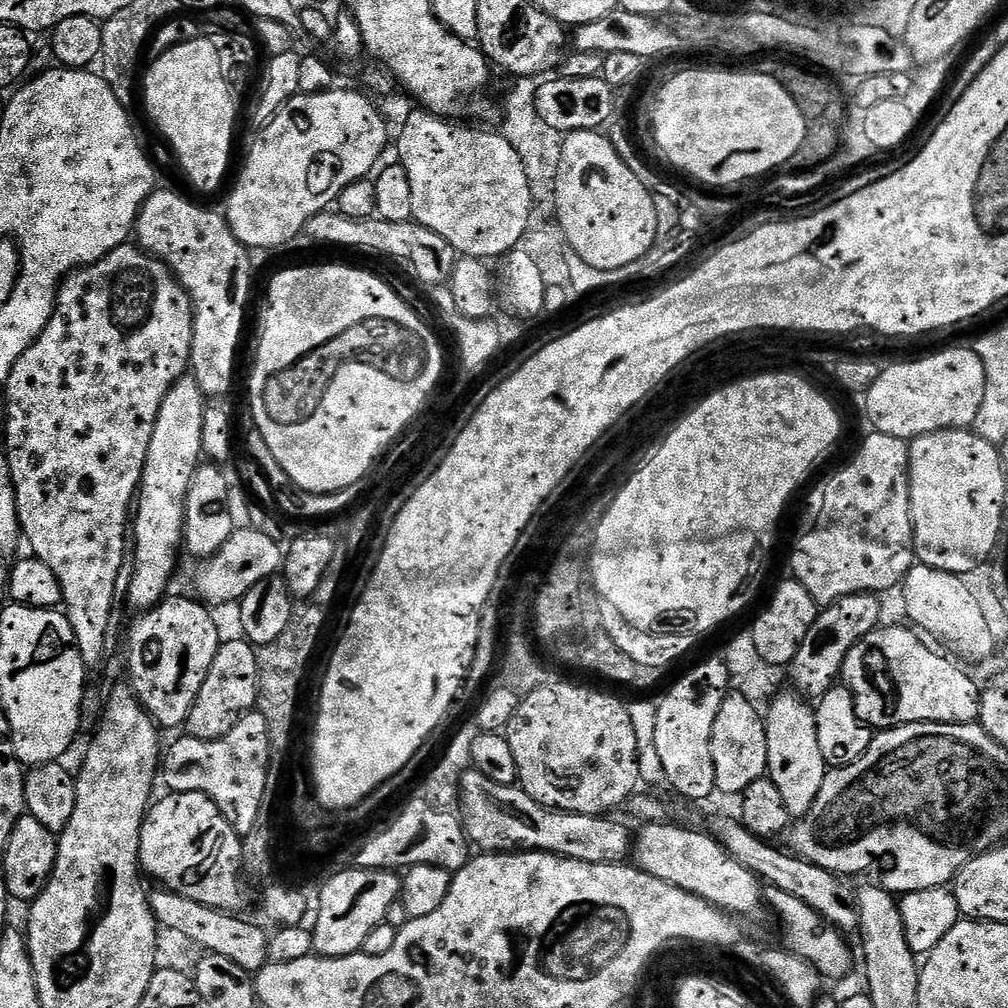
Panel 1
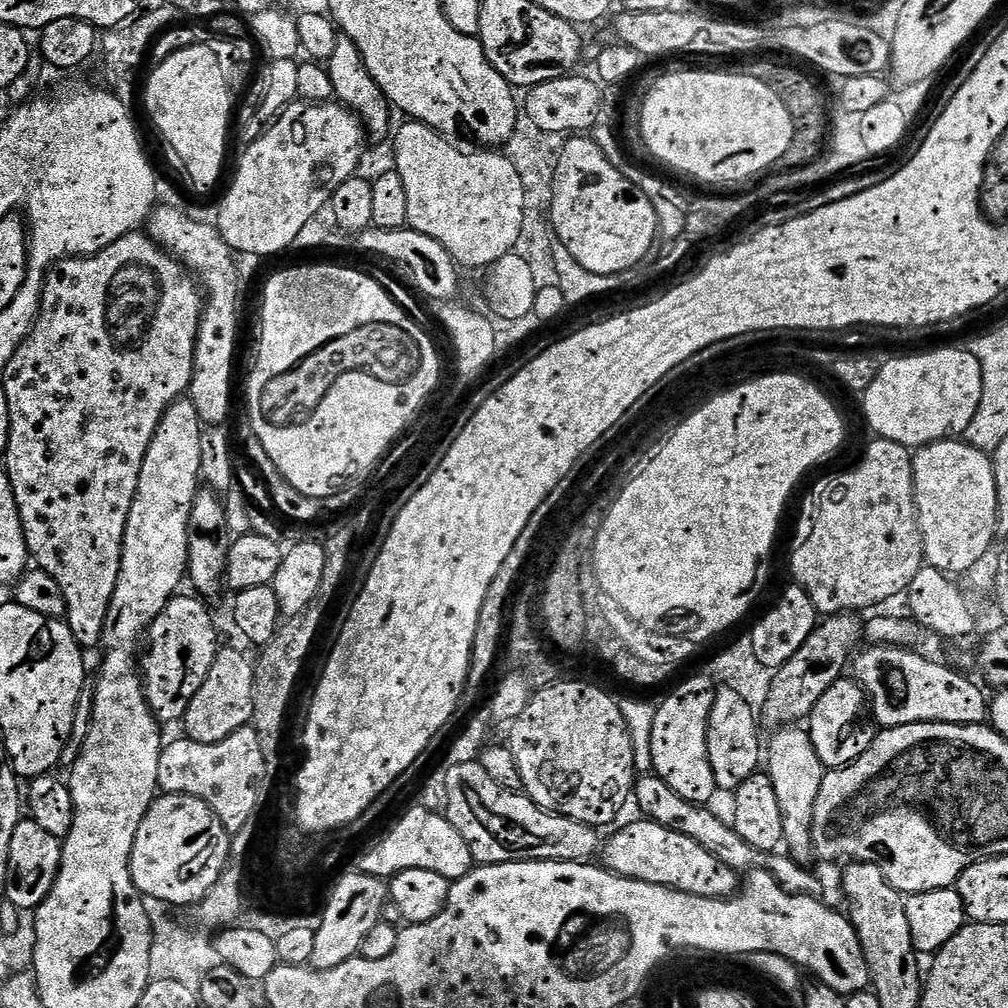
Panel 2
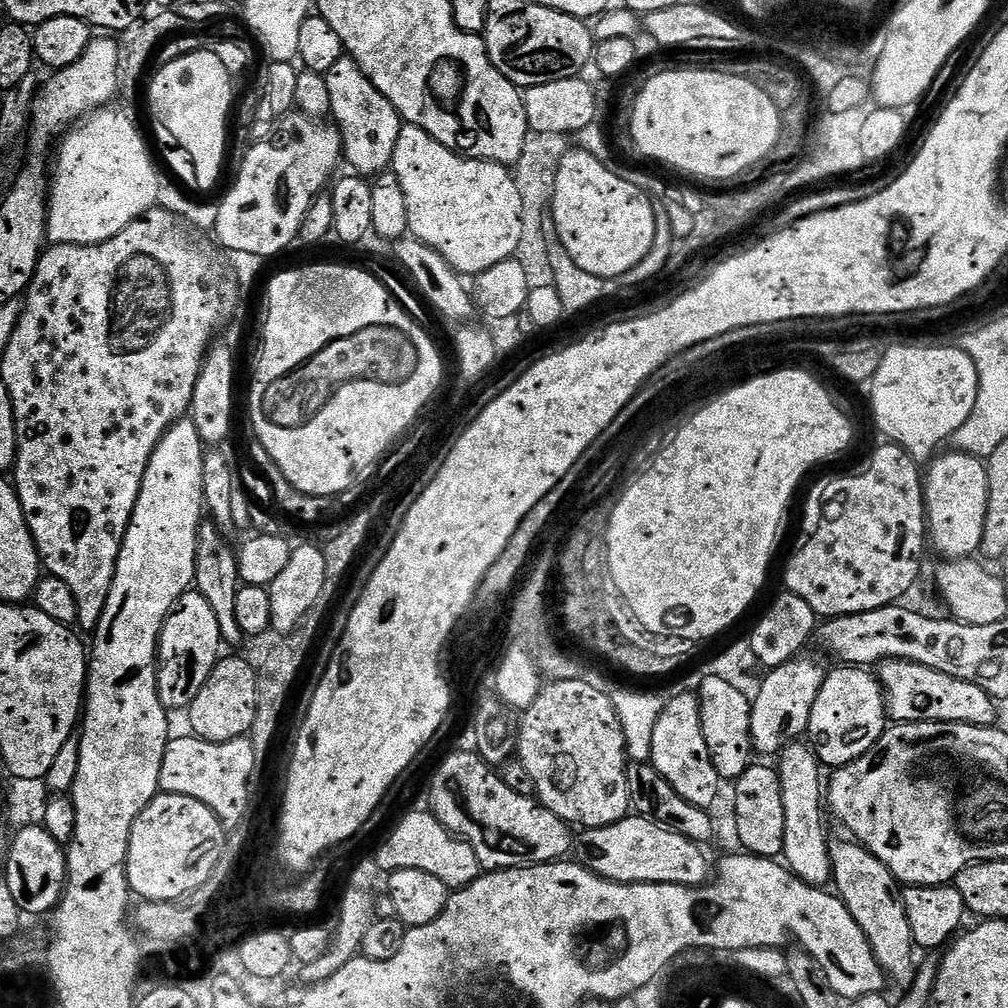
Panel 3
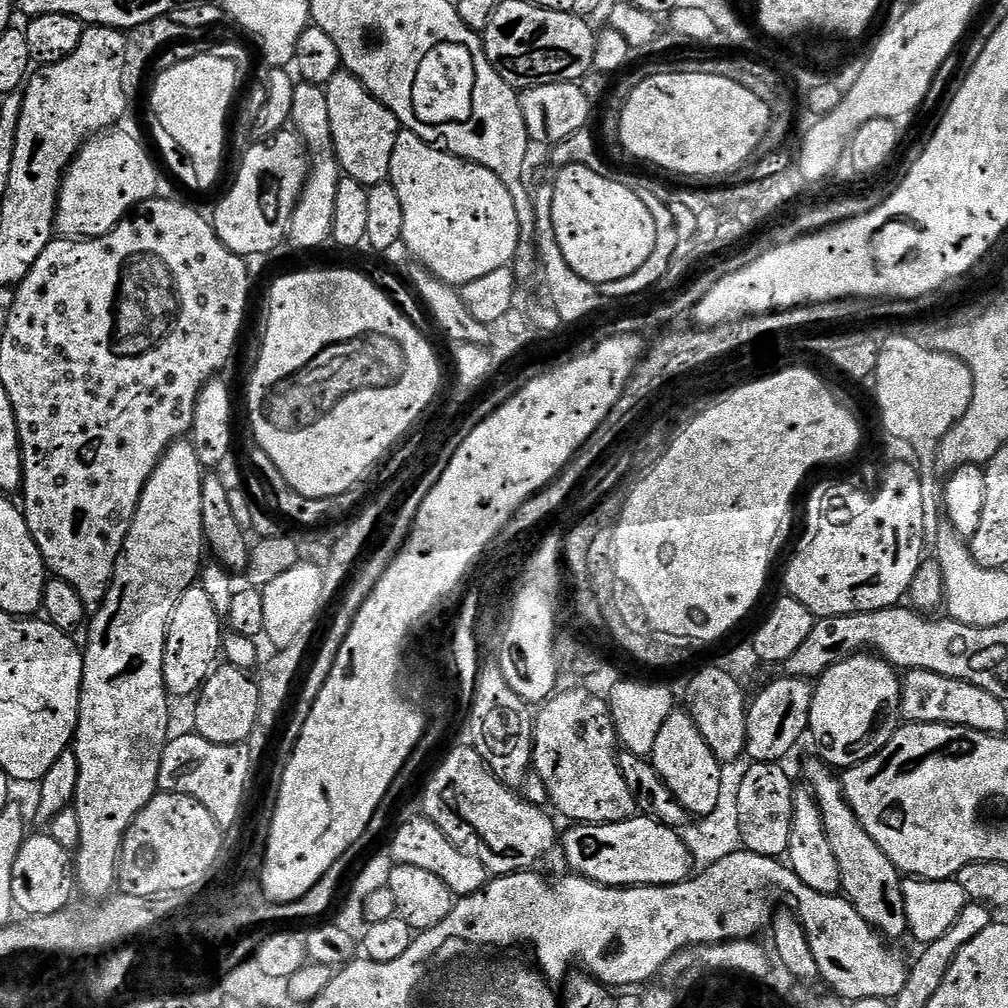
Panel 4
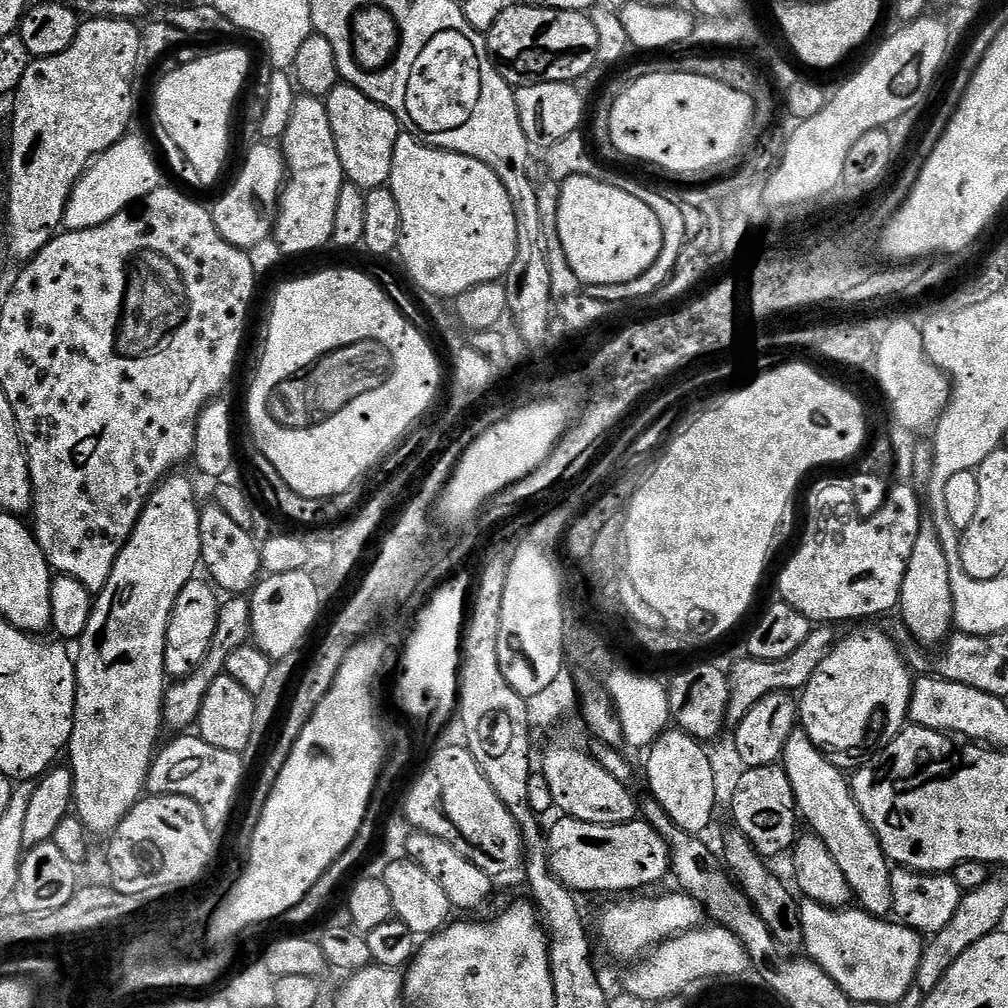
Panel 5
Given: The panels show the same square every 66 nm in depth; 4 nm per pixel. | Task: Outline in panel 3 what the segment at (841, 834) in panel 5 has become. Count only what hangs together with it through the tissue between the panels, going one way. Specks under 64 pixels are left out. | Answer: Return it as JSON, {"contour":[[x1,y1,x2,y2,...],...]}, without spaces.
{"contour":[[847,843,831,845,835,891,844,901,846,910,854,914,854,922,862,926,862,934,866,934,885,977,891,983,893,980,900,990,907,990,916,977,918,960,912,957,914,945,910,934,910,918,906,918,902,885,894,873,874,853,866,850,863,844]]}

